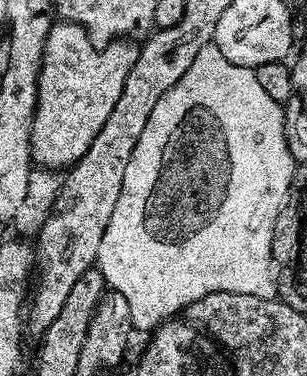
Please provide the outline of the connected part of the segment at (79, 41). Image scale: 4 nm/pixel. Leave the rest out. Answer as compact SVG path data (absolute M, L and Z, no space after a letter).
M54 23L47 34L37 79L37 105L31 126L31 154L34 165L54 170L68 170L87 154L95 134L111 114L123 82L135 66L138 45L132 39L114 40L100 48L78 24Z

